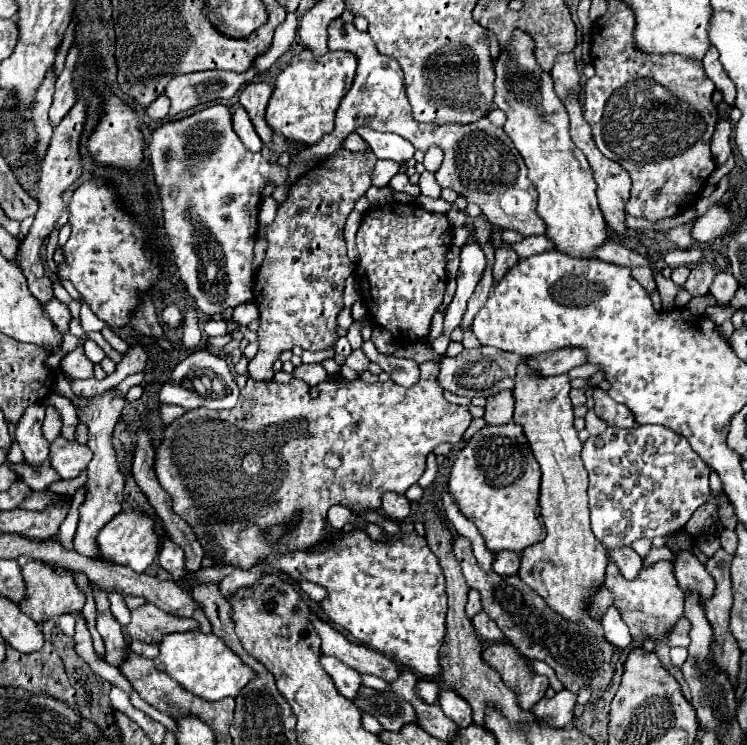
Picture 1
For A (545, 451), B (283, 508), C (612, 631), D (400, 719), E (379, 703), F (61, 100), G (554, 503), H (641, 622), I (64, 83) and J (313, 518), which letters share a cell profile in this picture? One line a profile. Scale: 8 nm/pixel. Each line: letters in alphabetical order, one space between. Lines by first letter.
A G
B J
C
D E
F I
H

